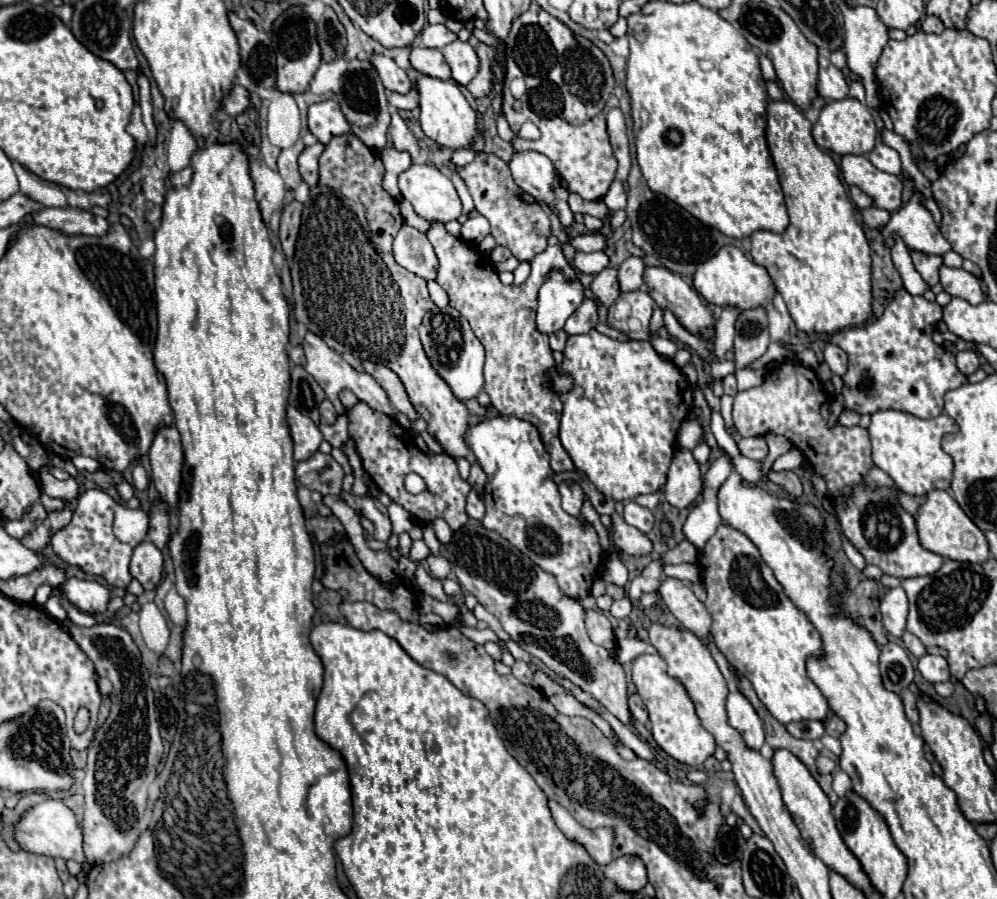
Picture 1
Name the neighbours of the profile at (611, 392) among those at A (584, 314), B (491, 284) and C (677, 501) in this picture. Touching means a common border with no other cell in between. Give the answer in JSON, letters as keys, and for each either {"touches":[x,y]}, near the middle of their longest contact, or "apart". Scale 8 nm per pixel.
{"A":{"touches":[582,333]},"B":{"touches":[559,436]},"C":{"touches":[668,465]}}

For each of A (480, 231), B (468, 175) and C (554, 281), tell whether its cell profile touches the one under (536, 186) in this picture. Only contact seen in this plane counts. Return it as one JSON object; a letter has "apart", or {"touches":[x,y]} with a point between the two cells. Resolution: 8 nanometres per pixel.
{"A":"apart","B":{"touches":[520,187]},"C":"apart"}

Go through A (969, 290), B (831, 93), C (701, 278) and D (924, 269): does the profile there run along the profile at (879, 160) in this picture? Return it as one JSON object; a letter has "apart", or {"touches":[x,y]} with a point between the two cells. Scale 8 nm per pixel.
{"A":"apart","B":"apart","C":"apart","D":"apart"}

